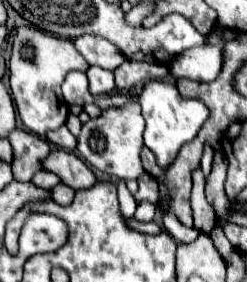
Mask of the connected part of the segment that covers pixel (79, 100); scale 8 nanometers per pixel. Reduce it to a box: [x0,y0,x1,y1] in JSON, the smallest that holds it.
[63,72,93,104]

